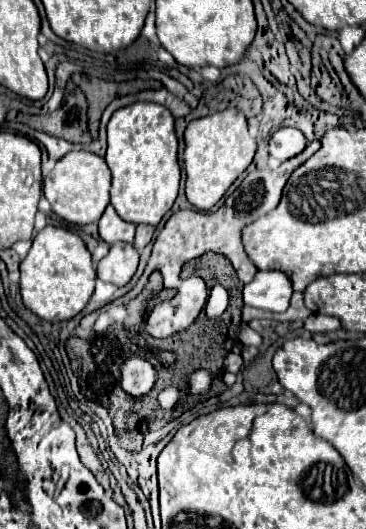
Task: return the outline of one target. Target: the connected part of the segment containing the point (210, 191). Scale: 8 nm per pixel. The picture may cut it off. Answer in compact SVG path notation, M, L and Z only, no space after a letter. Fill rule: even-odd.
M227 108L223 112L215 112L205 118L191 120L185 128L185 194L187 200L197 210L213 208L225 190L235 182L235 178L251 164L255 156L255 140L249 136L247 118L237 108Z

